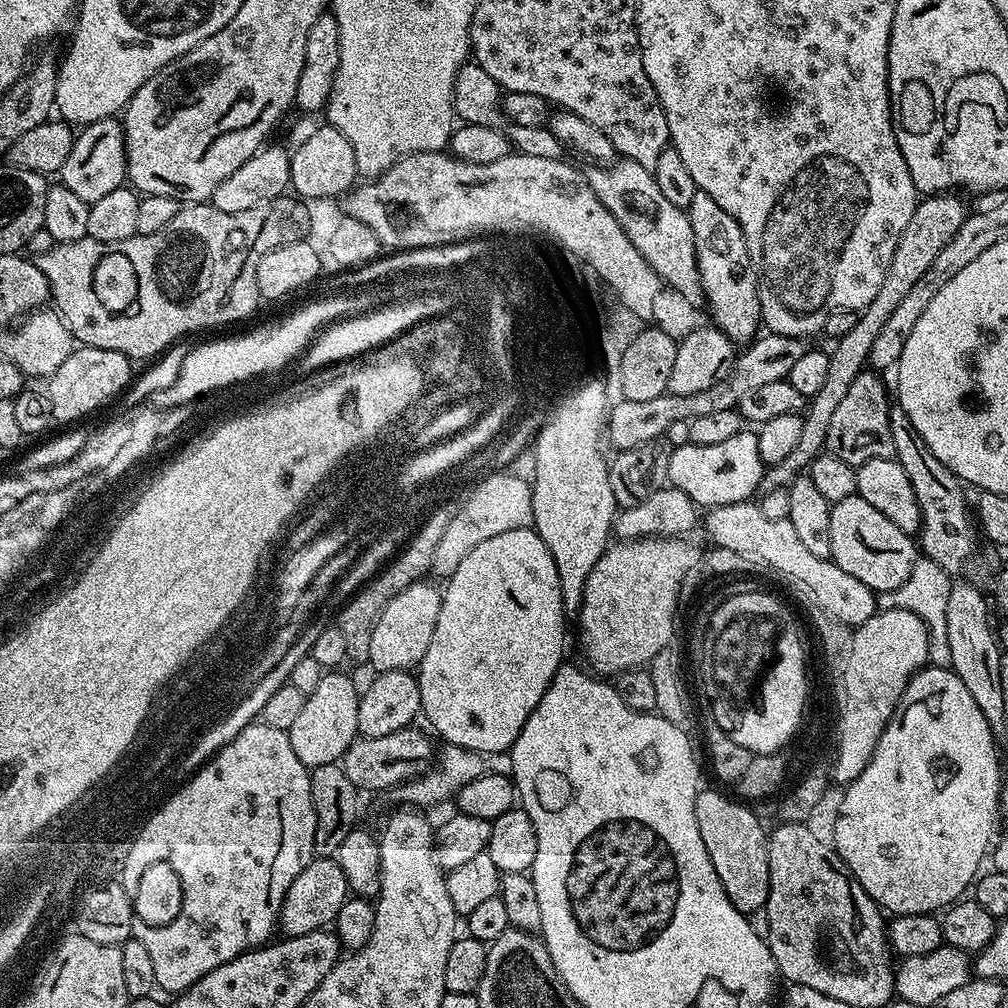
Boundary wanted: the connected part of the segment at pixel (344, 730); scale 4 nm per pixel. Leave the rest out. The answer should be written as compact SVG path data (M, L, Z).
M332 670L325 674L322 682L318 682L318 690L305 695L298 719L287 730L294 754L298 754L298 758L309 770L337 763L353 740L357 739L360 692L355 682L342 673L340 670Z

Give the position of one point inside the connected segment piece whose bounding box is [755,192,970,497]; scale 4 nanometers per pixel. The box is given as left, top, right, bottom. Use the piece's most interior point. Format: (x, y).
(936, 218)

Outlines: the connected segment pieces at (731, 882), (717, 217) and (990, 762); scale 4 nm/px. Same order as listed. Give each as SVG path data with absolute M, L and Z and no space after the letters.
M697 791L694 814L698 818L698 834L702 834L702 842L706 842L706 854L710 854L710 862L714 862L722 890L726 890L726 898L730 898L740 912L759 912L768 903L770 890L766 828L760 825L759 818L748 809L751 807L747 803L731 795L704 791Z
M696 191L694 202L686 209L690 227L694 232L697 268L700 271L706 311L712 315L711 323L719 328L733 345L744 346L757 335L761 327L760 286L742 230L710 194Z
M925 666L909 680L866 770L843 789L833 840L848 871L885 913L939 913L961 899L977 879L980 863L990 848L996 808L1001 807L1002 777L996 744L986 714L978 710L966 682L951 668Z

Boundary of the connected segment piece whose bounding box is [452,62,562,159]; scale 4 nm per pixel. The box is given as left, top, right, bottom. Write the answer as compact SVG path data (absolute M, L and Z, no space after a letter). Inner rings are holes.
M466 62L458 70L454 90L452 91L452 111L463 123L473 124L474 126L490 126L501 130L506 129L508 140L511 141L513 147L521 155L556 159L561 157L562 145L554 138L552 132L546 126L523 127L521 124L510 123L502 107L500 84L494 82L494 78L490 78L490 74L486 74L486 70L482 70L480 64Z

